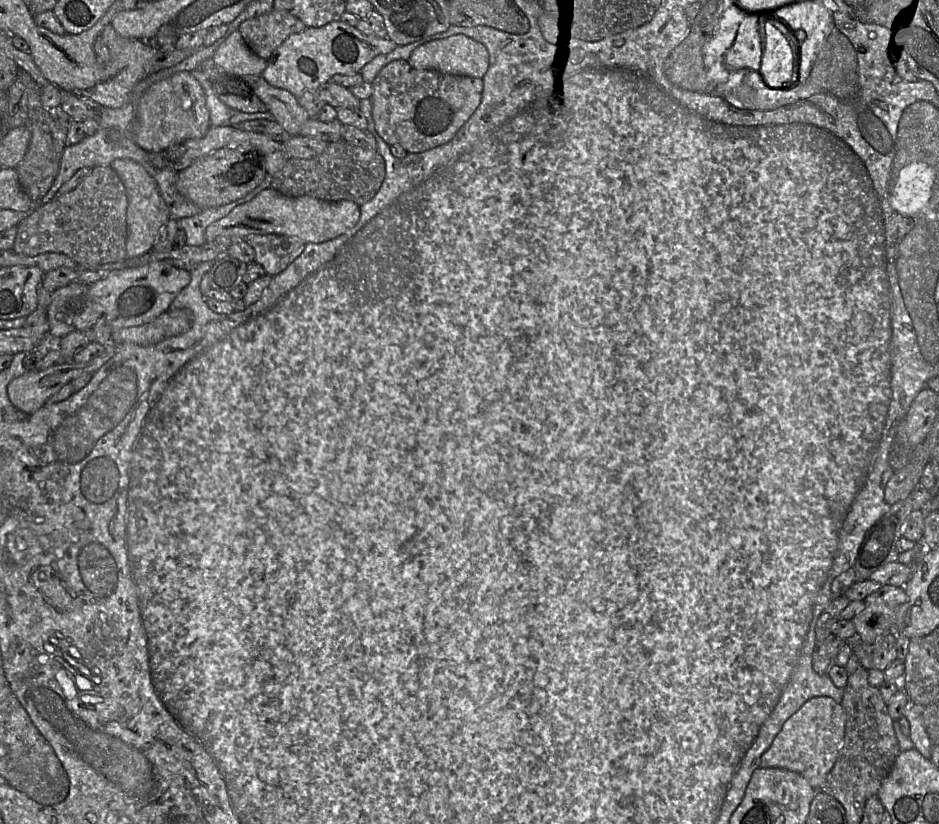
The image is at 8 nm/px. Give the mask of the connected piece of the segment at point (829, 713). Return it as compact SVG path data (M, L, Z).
M829 696L808 700L787 722L763 754L760 768L782 768L805 777L821 790L834 767L845 740L846 714L842 705Z

